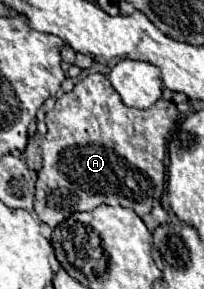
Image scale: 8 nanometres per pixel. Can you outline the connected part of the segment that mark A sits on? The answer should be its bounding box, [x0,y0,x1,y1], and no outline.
[35,75,177,227]

